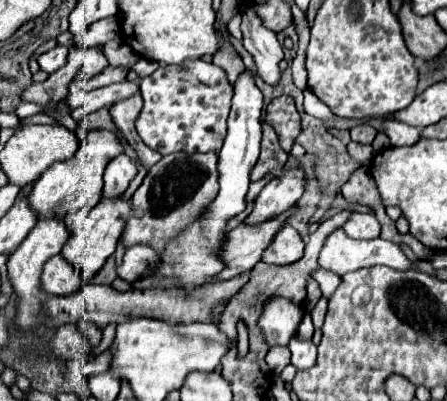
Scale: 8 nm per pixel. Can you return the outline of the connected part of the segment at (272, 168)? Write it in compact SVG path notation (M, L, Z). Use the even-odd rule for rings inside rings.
M262 124L262 152L260 152L258 164L254 166L254 170L250 174L250 180L252 182L262 180L268 172L278 174L284 168L286 158L288 158L288 154L280 148L274 128L268 124Z

